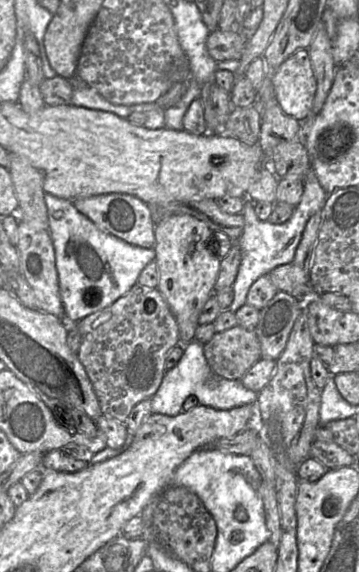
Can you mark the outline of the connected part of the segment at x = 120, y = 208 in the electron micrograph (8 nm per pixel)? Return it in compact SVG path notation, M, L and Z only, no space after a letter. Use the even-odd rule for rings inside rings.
M110 193L77 198L72 202L75 208L89 218L99 229L134 246L145 249L154 247L155 225L148 205L139 198L129 194Z

